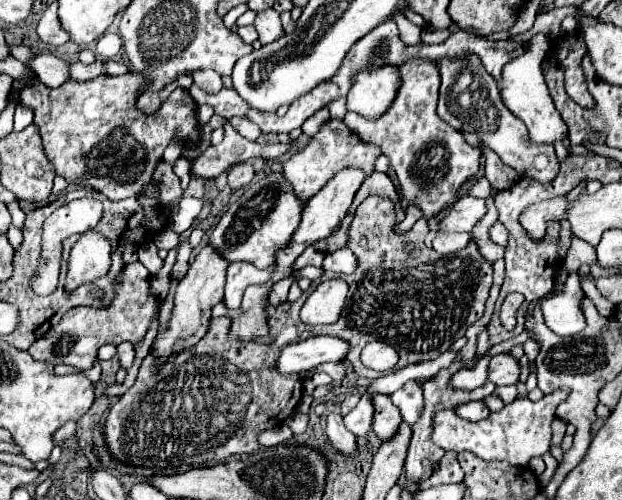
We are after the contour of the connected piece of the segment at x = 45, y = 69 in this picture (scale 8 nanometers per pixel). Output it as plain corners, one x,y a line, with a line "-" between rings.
41,53
31,59
31,67
43,85
55,89
69,79
69,63
53,53

